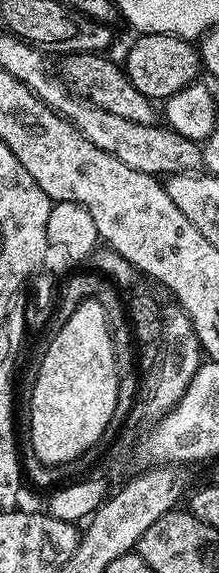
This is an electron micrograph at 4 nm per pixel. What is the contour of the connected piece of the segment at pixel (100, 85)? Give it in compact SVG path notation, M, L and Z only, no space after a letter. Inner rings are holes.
M81 53L80 55L65 55L58 61L58 78L66 83L73 95L78 95L87 103L97 105L97 109L105 109L109 113L117 113L117 117L125 117L125 121L137 121L137 125L156 126L161 115L156 104L145 93L141 93L129 81L126 70L119 67L111 59L106 59L106 54Z

